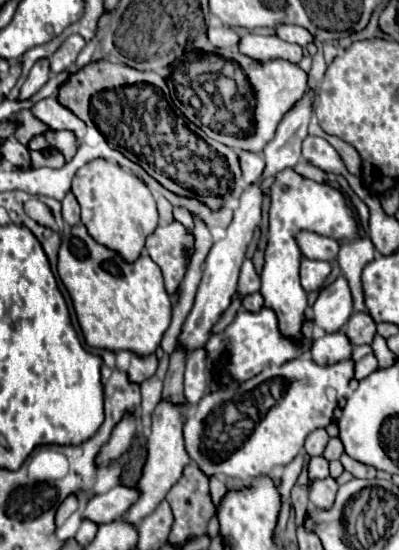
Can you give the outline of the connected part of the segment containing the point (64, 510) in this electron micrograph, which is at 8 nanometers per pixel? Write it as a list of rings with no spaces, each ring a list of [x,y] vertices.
[[[68,495],[60,505],[58,505],[58,513],[56,513],[56,517],[54,517],[54,521],[56,521],[56,527],[60,527],[76,509],[78,509],[78,503],[80,503],[80,499],[78,499],[78,495]]]

